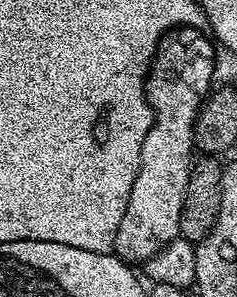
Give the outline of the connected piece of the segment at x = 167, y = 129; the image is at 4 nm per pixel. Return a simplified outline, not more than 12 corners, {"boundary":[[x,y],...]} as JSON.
{"boundary":[[183,26],[155,50],[153,113],[114,255],[179,236],[216,45]]}

